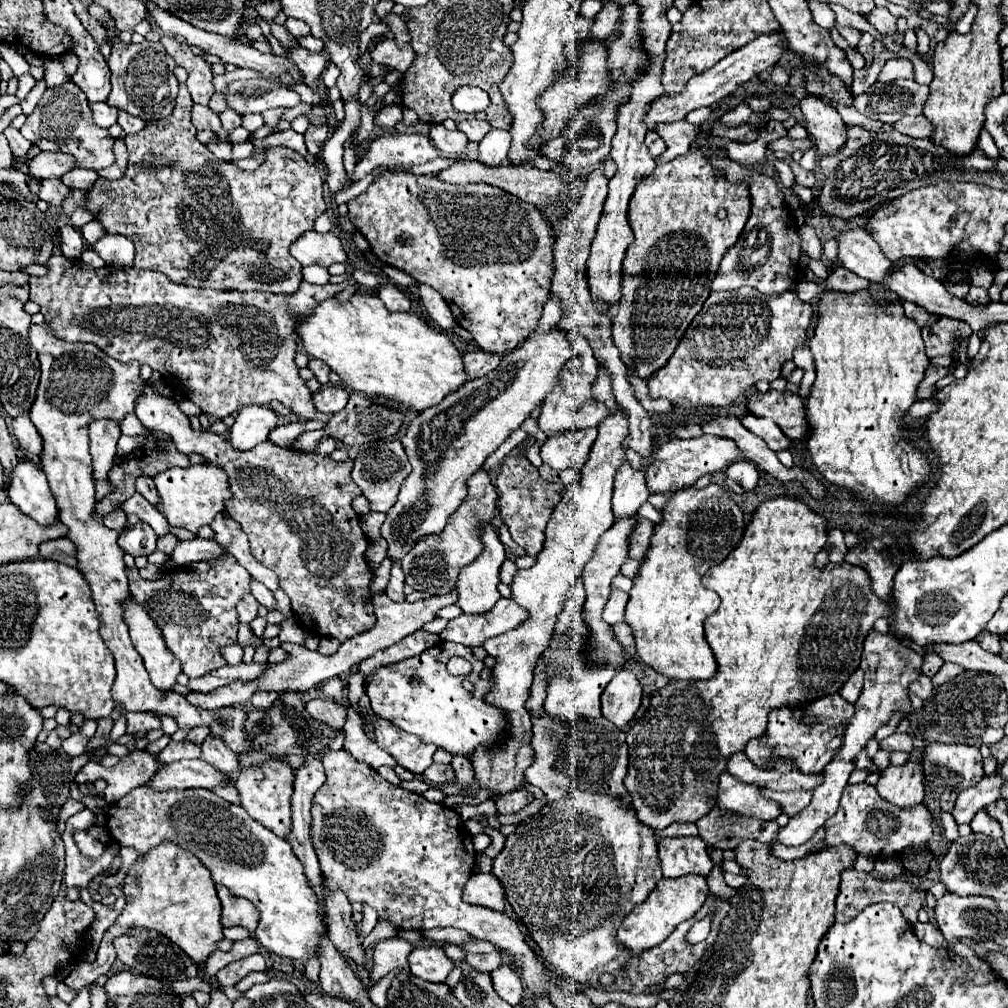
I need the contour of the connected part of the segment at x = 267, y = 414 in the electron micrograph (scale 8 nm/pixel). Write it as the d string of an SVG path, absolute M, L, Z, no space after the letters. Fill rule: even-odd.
M245 406L231 426L229 442L237 450L249 450L269 438L269 432L277 428L277 420L277 414L267 406Z

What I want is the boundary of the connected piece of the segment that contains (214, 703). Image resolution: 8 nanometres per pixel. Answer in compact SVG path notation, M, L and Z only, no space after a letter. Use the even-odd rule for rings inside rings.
M451 590L449 594L443 594L443 596L431 596L431 598L425 598L425 600L417 600L417 602L393 602L385 592L381 592L379 596L373 598L373 608L375 608L375 616L377 616L377 622L371 630L355 636L355 638L349 638L347 642L341 644L341 648L331 654L331 656L323 656L319 652L311 652L307 650L305 646L297 646L297 644L289 644L285 650L289 652L289 658L279 662L279 664L269 664L261 676L257 676L255 680L247 680L247 682L231 682L227 686L221 686L213 692L189 692L185 696L185 700L193 706L199 706L199 708L205 708L205 710L213 710L213 708L221 708L221 706L233 706L233 704L245 704L249 702L249 698L255 694L255 692L283 692L283 690L301 690L301 692L307 692L309 688L329 680L329 678L335 678L339 674L347 674L351 670L351 666L357 666L361 660L373 656L375 652L379 650L385 650L389 646L393 646L395 642L399 642L401 638L413 634L415 630L419 630L423 624L431 622L437 618L437 612L445 606L455 604L457 602L457 590Z

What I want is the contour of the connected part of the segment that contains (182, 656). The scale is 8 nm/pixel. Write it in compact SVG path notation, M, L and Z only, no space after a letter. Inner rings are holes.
M221 554L219 558L209 560L209 572L203 574L187 568L169 568L157 580L143 580L137 568L133 568L127 576L129 592L161 626L169 650L179 658L181 668L189 678L201 678L203 674L225 666L219 648L237 642L239 622L235 606L251 592L249 572L231 554ZM199 576L205 576L205 582Z

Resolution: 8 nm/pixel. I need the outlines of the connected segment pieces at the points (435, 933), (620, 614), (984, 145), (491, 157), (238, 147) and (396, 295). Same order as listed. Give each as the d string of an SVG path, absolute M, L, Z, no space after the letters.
M433 928L433 930L423 930L421 932L427 940L445 940L445 942L469 942L469 936L461 930L451 930L451 928Z
M613 590L613 592L611 592L611 598L609 598L609 602L607 602L607 608L605 608L605 612L603 612L605 622L609 622L611 626L623 622L627 600L629 600L627 592L623 592L623 590Z
M981 128L981 132L979 132L977 146L981 146L981 150L985 150L985 154L989 154L989 156L999 156L999 150L997 150L995 142L993 142L991 134L985 128Z
M489 130L479 142L479 162L487 166L501 166L507 162L511 134L505 130Z
M249 140L241 144L233 144L233 158L253 158L253 154L255 154L255 148Z
M383 286L379 288L379 298L387 306L389 312L409 312L409 298L399 292L395 286Z

